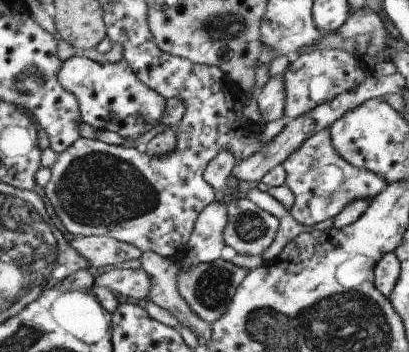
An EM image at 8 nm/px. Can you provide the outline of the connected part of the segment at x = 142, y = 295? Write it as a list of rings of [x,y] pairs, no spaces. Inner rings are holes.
[[[118,266],[108,273],[95,278],[96,287],[106,287],[121,300],[142,301],[150,296],[152,277],[140,267],[139,269],[122,269]]]

